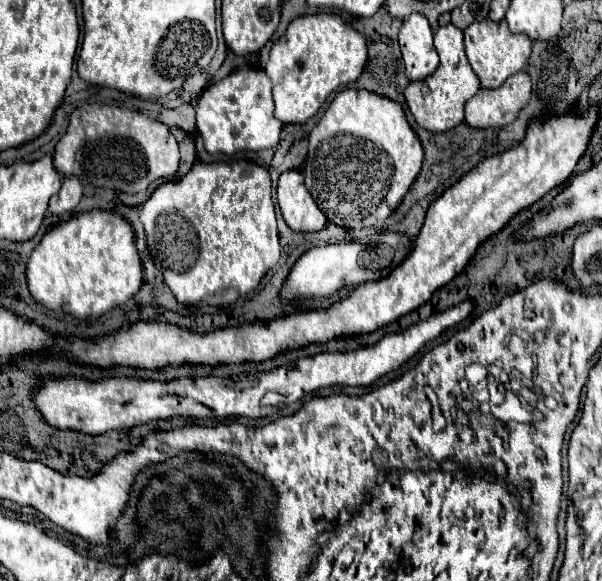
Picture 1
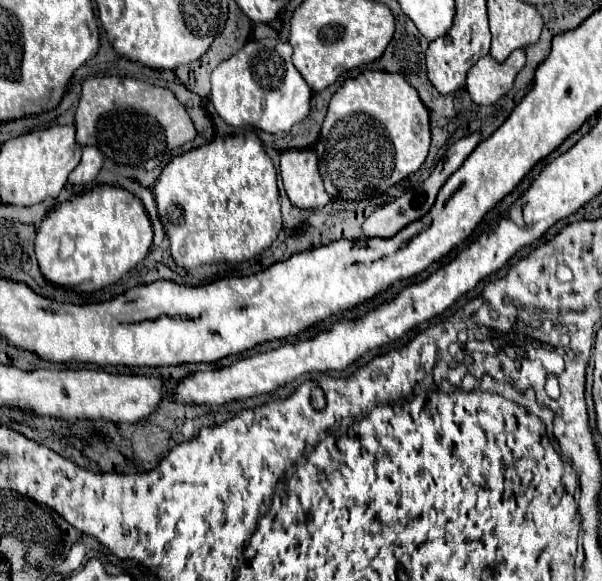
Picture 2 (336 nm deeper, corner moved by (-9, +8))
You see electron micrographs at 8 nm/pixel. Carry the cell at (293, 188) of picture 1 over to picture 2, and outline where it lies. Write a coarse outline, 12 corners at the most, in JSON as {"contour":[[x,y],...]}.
{"contour":[[313,150],[283,152],[279,172],[293,206],[331,202]]}

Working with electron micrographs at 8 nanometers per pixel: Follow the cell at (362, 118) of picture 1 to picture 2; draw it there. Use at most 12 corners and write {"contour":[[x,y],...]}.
{"contour":[[401,74],[331,98],[315,142],[331,198],[369,200],[421,168],[429,112]]}

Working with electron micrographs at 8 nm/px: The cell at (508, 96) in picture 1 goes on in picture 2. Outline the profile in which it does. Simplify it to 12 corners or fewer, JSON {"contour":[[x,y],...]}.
{"contour":[[525,52],[505,62],[481,58],[467,74],[475,104],[501,100],[525,66]]}

